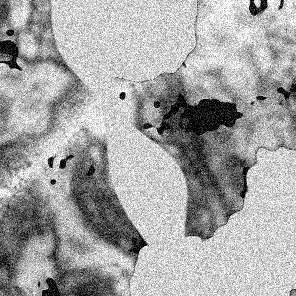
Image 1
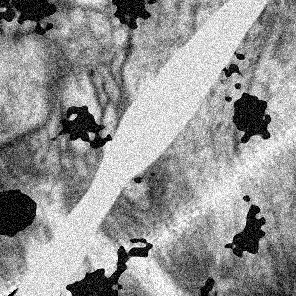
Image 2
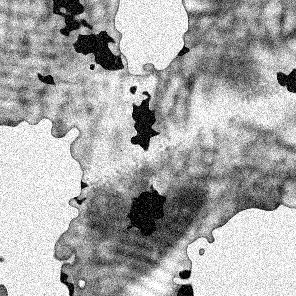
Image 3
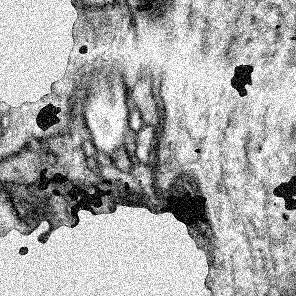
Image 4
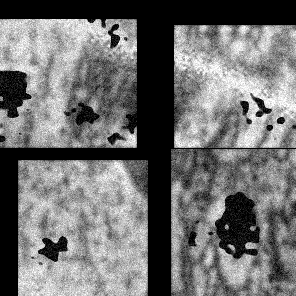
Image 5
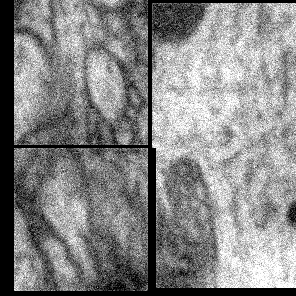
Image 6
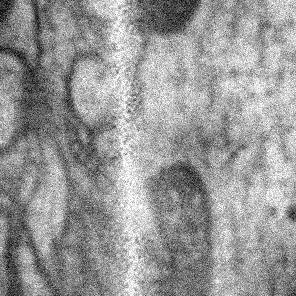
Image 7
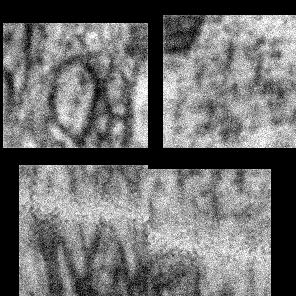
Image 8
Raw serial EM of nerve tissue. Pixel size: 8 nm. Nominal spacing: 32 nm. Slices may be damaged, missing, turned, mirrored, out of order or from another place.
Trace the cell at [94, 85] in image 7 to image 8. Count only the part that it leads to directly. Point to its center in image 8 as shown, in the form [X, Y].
[75, 92]

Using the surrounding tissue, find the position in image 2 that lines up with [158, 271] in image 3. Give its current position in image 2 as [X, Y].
[163, 274]

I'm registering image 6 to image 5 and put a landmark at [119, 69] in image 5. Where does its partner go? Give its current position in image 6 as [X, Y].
[166, 193]

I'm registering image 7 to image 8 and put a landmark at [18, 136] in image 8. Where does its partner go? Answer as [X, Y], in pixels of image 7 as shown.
[33, 118]

